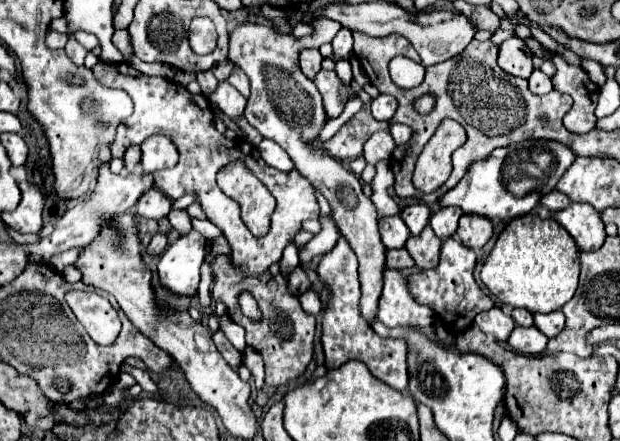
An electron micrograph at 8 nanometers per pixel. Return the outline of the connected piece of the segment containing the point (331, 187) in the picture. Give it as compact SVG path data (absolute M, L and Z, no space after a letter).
M317 18L311 22L311 28L313 32L309 36L303 36L303 38L295 38L293 34L285 34L285 32L279 32L277 28L273 26L263 26L263 24L253 24L253 22L245 22L245 24L239 24L231 34L229 34L229 58L235 66L239 66L249 82L251 82L251 96L247 98L247 108L245 108L245 118L247 122L259 130L259 134L263 138L269 138L273 142L277 142L287 154L289 158L293 160L293 166L295 170L305 176L315 190L319 190L331 204L331 210L333 210L333 220L337 222L341 234L349 240L351 248L355 250L357 258L359 258L359 282L361 282L361 316L371 324L375 314L377 314L377 300L379 300L379 294L381 294L381 288L383 288L383 270L385 270L385 246L381 242L381 236L379 236L379 230L377 230L377 210L373 206L373 202L363 194L361 190L361 182L359 178L351 172L351 170L345 170L325 148L313 148L311 142L319 140L319 134L323 130L323 126L327 124L327 114L325 114L325 108L323 108L323 98L315 86L315 82L311 78L307 78L301 68L299 68L299 52L305 50L305 48L317 48L325 42L331 42L333 36L339 32L341 24L337 24L335 20L327 20L327 18Z

